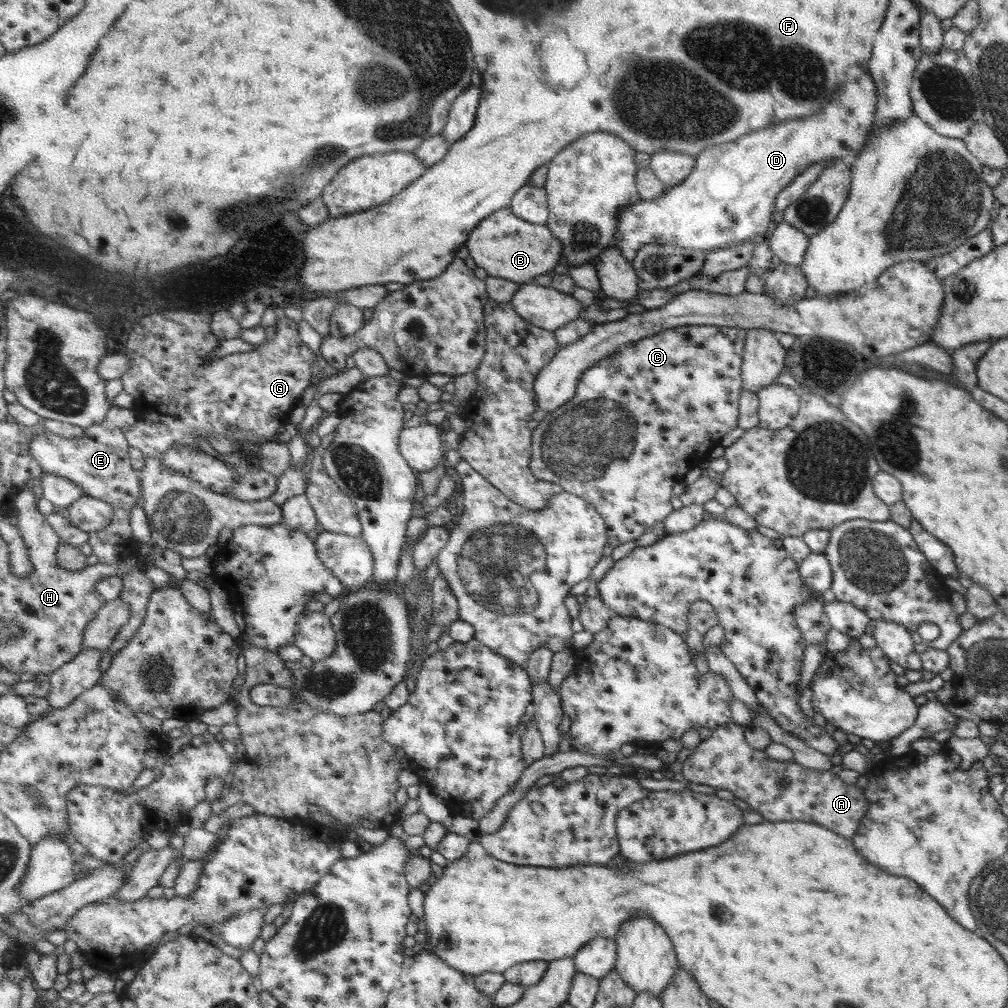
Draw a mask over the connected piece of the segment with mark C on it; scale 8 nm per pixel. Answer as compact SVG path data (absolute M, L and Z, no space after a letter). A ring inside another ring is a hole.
M678 326L662 330L658 335L647 336L627 348L619 348L613 354L609 354L607 358L601 358L595 362L595 366L583 372L575 398L557 410L547 413L533 430L531 470L534 471L537 478L557 483L563 486L563 490L579 495L595 506L595 509L606 520L606 526L609 528L608 544L611 547L622 546L626 542L636 542L642 534L648 532L659 522L663 523L674 512L669 501L675 496L672 492L673 486L675 486L675 482L682 482L685 474L695 468L695 452L701 456L699 460L705 460L705 452L709 452L709 448L717 446L719 438L737 426L738 398L742 394L743 384L742 353L745 352L745 338L746 331L737 327Z

